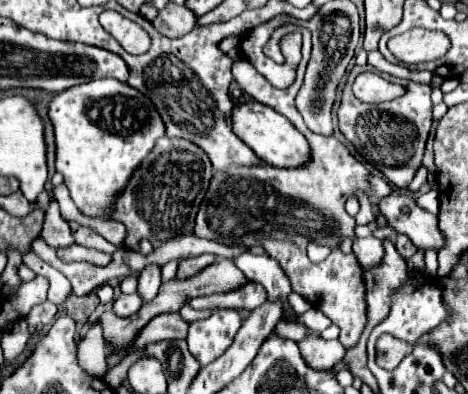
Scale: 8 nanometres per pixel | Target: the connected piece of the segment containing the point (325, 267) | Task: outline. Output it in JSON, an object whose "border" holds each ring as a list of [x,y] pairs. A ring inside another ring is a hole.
{"border":[[[302,29],[301,34],[302,60],[296,68],[296,80],[288,88],[278,90],[268,84],[268,80],[260,76],[250,62],[244,62],[243,68],[243,58],[234,61],[232,74],[233,77],[237,76],[238,86],[248,96],[286,116],[306,136],[310,142],[310,160],[298,168],[274,168],[260,164],[230,166],[224,172],[216,170],[206,190],[204,202],[198,208],[194,234],[198,238],[216,240],[220,244],[244,244],[248,248],[254,244],[264,246],[266,252],[278,260],[282,270],[288,274],[292,290],[306,298],[314,308],[324,312],[340,328],[338,340],[344,344],[344,348],[350,348],[358,342],[366,326],[366,286],[356,256],[342,254],[336,242],[342,236],[354,236],[356,222],[344,210],[344,202],[354,190],[368,188],[366,178],[370,172],[348,152],[348,148],[336,136],[320,136],[304,126],[304,120],[294,106],[294,96],[302,84],[312,44],[308,29]],[[308,242],[326,244],[332,248],[332,254],[326,260],[314,264],[306,256]]]}

